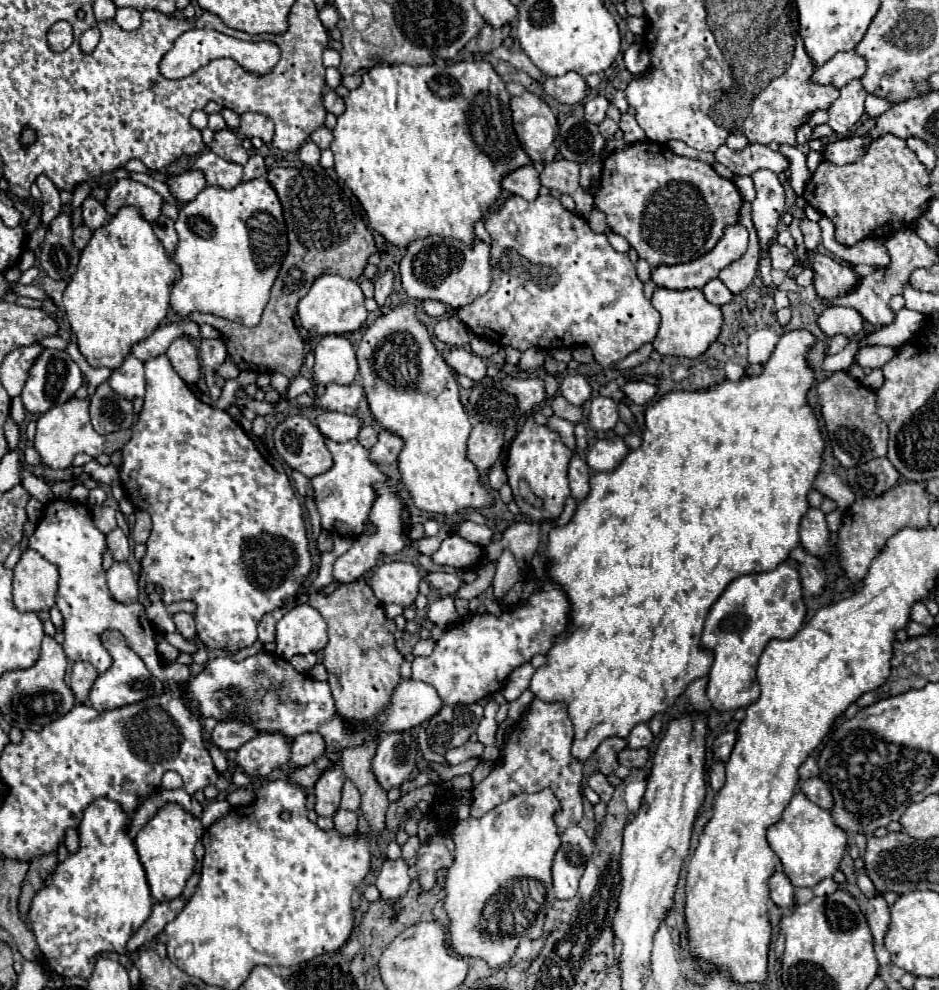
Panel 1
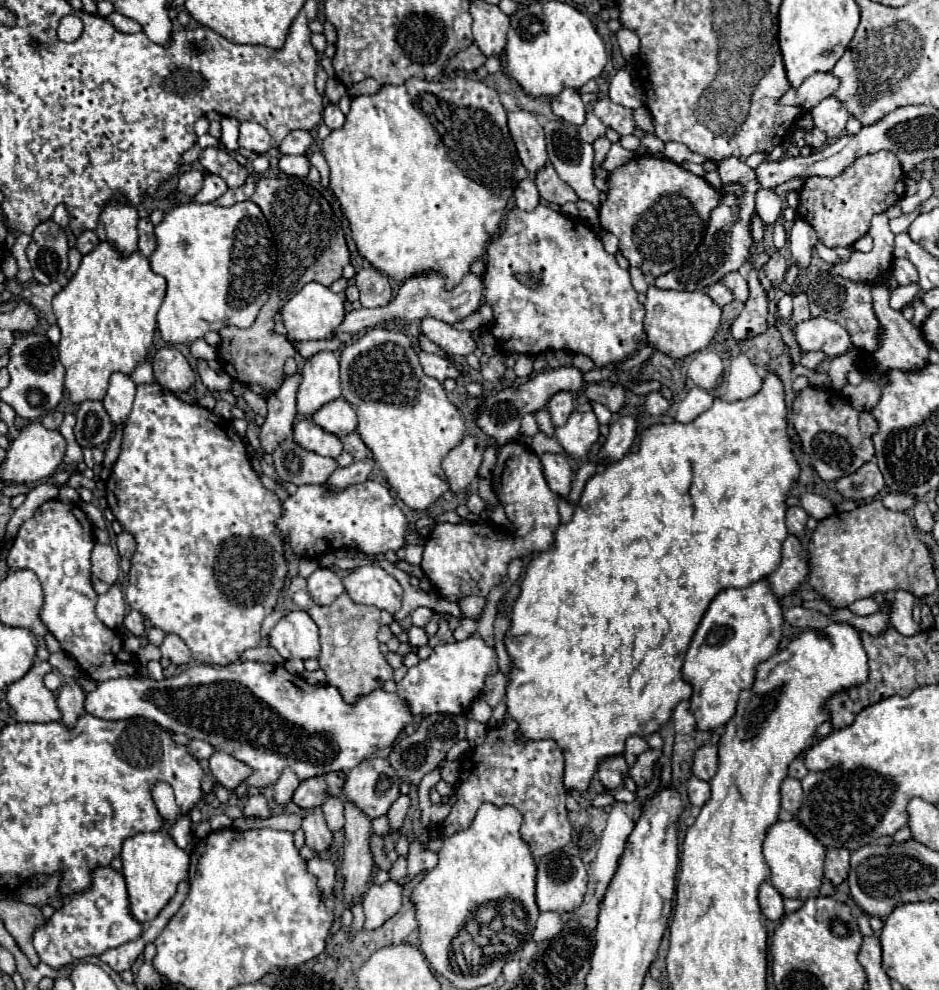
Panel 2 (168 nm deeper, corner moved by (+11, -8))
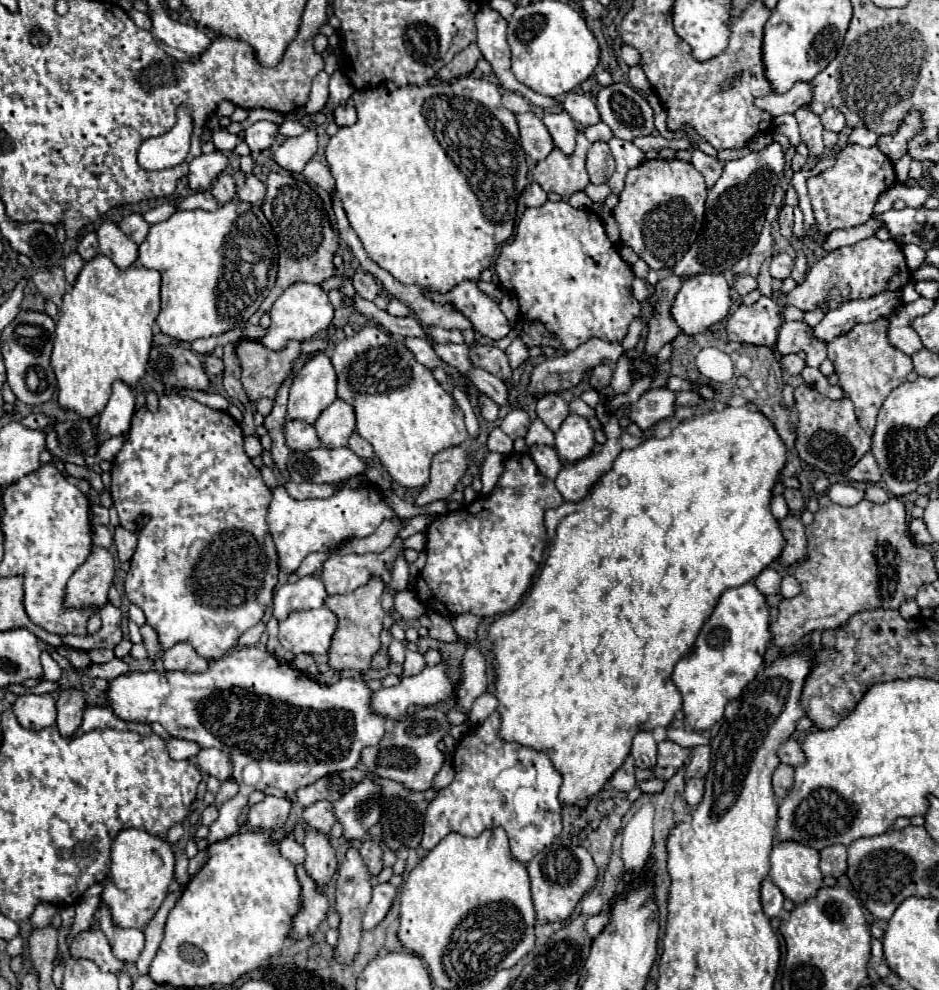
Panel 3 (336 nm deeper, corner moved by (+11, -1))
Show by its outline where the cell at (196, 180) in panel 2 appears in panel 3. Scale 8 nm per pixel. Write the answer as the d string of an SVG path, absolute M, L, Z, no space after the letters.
M219 151L211 155L199 155L189 163L189 189L205 191L211 187L213 179L227 167L227 157Z

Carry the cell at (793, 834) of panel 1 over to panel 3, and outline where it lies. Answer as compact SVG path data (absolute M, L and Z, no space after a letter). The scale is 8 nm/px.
M775 841L771 849L771 881L793 903L803 903L817 893L823 883L819 871L819 851L799 841Z

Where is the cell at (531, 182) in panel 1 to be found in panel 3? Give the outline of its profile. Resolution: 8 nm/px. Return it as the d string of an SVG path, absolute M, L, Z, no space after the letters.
M531 183L523 191L523 199L527 207L541 207L547 201L547 193L539 187L539 183Z

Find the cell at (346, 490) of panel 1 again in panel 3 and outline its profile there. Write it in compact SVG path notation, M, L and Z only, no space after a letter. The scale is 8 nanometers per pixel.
M373 483L351 489L343 487L331 499L293 499L283 485L273 489L273 499L267 513L271 537L277 545L281 569L293 573L301 561L313 551L333 551L343 541L353 537L369 537L383 521L395 519L395 511L385 503L381 491Z

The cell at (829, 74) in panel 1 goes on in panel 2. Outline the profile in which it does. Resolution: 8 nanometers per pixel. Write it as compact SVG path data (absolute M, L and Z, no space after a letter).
M829 72L825 74L813 74L809 76L799 88L791 88L779 98L779 104L785 106L799 106L803 110L811 110L817 106L821 100L829 98L839 86L839 78L831 76Z

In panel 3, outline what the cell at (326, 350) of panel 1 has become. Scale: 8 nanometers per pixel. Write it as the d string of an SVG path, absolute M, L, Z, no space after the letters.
M317 353L297 373L287 405L287 419L315 423L325 407L337 399L337 373L325 353Z

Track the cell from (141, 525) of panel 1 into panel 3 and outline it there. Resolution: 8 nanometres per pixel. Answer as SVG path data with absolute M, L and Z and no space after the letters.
M117 527L115 529L115 535L113 535L113 541L117 545L117 555L121 561L129 561L133 551L135 551L135 545L137 545L137 535L133 531L127 531L123 527Z

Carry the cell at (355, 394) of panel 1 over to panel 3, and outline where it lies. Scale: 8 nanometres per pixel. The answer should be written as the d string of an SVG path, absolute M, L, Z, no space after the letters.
M335 399L315 421L315 429L319 433L319 439L325 447L345 447L349 435L355 431L355 409L351 403L343 399Z

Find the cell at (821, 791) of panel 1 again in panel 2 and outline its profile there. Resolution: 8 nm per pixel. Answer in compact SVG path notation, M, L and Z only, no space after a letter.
M785 778L781 784L781 808L789 814L795 814L803 802L801 782L795 778Z

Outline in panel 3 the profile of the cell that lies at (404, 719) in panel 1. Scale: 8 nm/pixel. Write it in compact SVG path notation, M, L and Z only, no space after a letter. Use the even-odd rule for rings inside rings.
M243 647L243 649L235 649L231 653L227 653L225 657L217 659L217 661L211 661L207 671L201 671L201 673L187 673L187 671L147 671L147 673L127 673L127 675L119 675L115 677L113 681L109 681L109 689L105 691L105 697L107 697L107 703L109 707L115 711L115 715L123 721L141 721L141 723L161 723L167 733L171 733L171 737L181 737L181 739L189 739L189 741L195 741L199 743L201 747L217 747L217 749L223 749L227 755L231 755L233 759L233 779L237 781L239 785L239 793L235 797L231 797L229 801L223 803L223 807L219 809L219 817L213 825L209 825L209 837L207 841L209 843L215 843L215 841L221 841L221 839L227 839L231 835L235 835L239 831L239 823L237 823L237 817L239 813L243 811L243 807L247 805L247 799L253 791L263 791L267 785L273 785L277 789L281 789L283 793L287 795L293 795L299 787L305 787L317 779L321 779L323 775L329 775L329 773L339 773L339 771L345 771L345 769L351 769L357 765L357 761L361 759L361 751L365 747L371 747L375 743L379 743L379 739L385 735L385 723L387 719L379 713L375 713L371 709L371 697L373 697L373 691L369 689L369 685L363 681L363 679L339 679L337 683L333 685L321 685L317 681L313 681L311 677L307 677L303 671L297 671L293 669L289 663L285 661L279 661L275 659L273 655L267 653L267 649L263 647ZM255 763L255 767L261 771L261 777L257 779L257 783L253 785L245 785L243 783L243 771L247 765Z

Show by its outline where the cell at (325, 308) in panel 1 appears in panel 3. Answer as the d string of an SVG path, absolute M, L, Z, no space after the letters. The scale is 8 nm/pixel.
M293 283L291 287L287 287L281 297L273 303L271 307L271 325L269 325L269 331L263 339L259 339L265 347L277 351L277 349L283 349L287 345L287 341L291 339L297 339L297 341L307 341L311 339L313 335L325 331L331 321L333 321L333 305L327 297L327 291L321 287L321 285L315 285L315 283Z

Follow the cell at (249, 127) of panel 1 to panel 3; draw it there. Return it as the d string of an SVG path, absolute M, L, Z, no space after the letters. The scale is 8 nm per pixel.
M257 121L251 127L245 129L245 143L251 151L263 151L269 149L277 139L277 125L269 121Z

